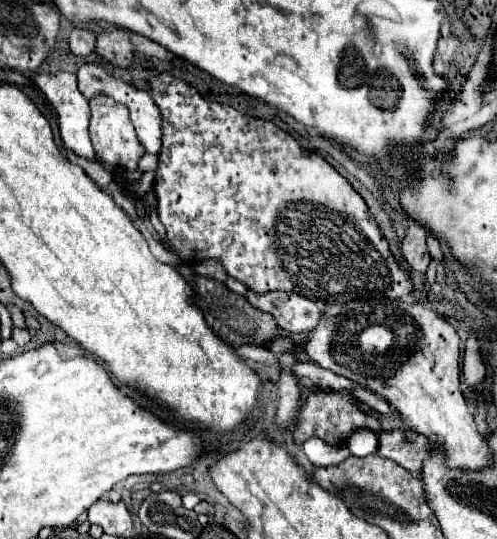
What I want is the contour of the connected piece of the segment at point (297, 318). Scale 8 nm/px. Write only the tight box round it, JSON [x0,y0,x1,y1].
[248,291,324,333]

